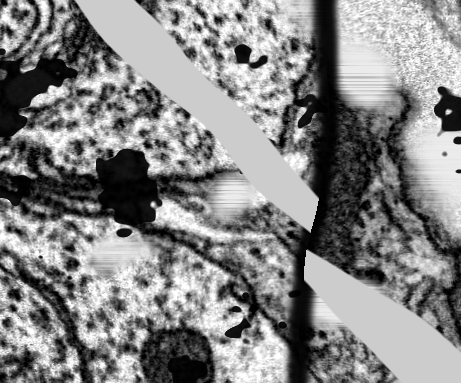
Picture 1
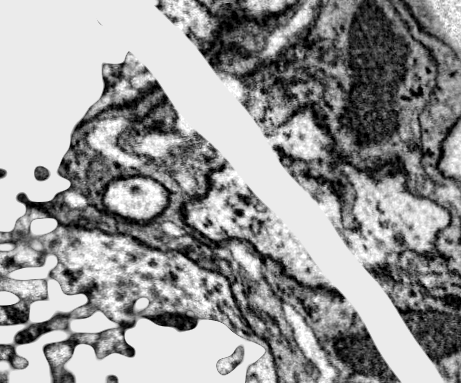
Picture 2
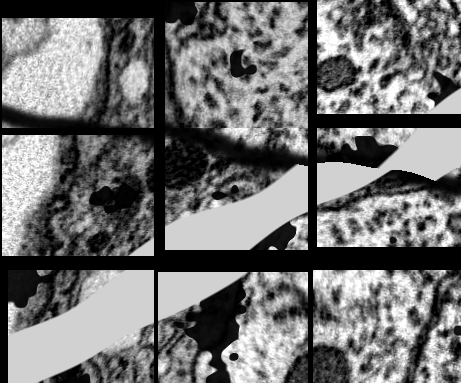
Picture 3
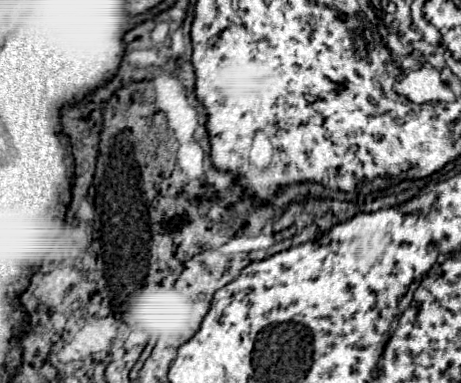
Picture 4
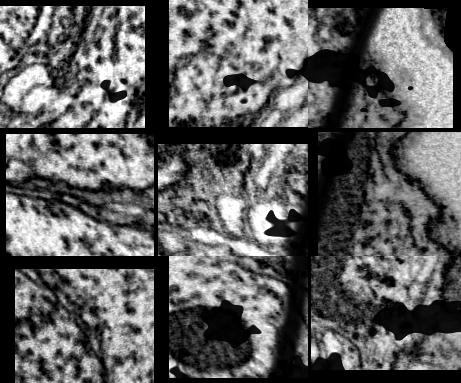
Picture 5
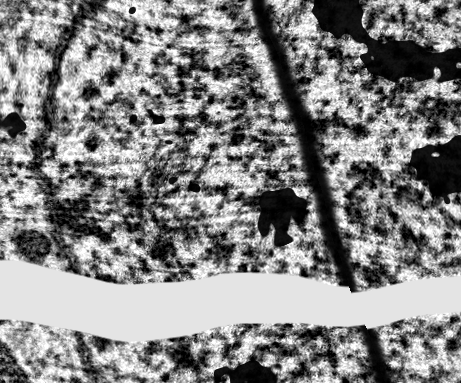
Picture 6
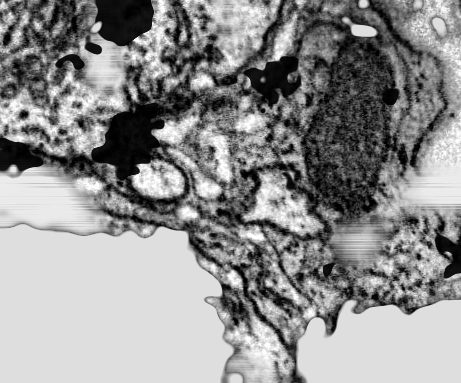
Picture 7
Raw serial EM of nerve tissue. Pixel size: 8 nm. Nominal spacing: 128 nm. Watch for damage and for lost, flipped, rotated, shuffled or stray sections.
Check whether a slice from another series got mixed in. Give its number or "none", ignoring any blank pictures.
6

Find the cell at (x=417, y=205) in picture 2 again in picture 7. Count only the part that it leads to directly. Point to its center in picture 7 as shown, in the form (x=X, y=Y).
(x=277, y=201)

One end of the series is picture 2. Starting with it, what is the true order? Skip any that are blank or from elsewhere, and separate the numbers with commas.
2, 7, 5, 1, 4, 3

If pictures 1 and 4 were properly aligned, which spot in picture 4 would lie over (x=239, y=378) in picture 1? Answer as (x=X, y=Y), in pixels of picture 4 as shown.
(x=227, y=363)

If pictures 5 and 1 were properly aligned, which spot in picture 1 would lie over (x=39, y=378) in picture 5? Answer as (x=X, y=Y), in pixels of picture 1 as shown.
(x=15, y=360)

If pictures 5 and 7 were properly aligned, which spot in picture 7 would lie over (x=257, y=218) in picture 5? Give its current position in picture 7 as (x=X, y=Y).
(x=231, y=184)

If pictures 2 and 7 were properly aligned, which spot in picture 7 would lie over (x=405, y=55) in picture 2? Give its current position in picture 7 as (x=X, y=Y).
(x=395, y=63)

